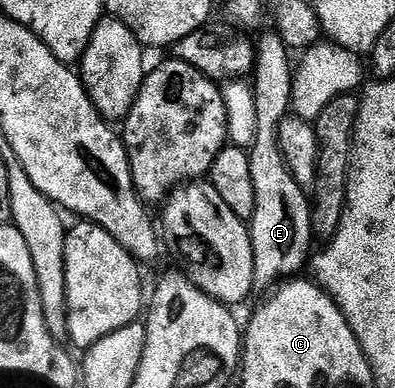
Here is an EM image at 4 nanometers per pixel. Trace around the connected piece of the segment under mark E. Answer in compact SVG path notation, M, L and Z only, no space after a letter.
M270 29L259 38L256 43L254 56L254 70L252 72L252 90L254 92L254 108L258 124L254 130L254 145L249 148L248 154L251 165L252 186L255 190L255 212L249 219L248 226L251 235L252 257L255 261L255 288L273 288L291 277L297 276L302 266L307 266L311 258L310 243L312 244L312 232L310 229L311 200L307 192L292 177L288 165L284 161L282 151L278 148L278 126L280 121L291 114L290 102L294 99L294 71L290 68L291 52L286 42L278 35L277 30Z

